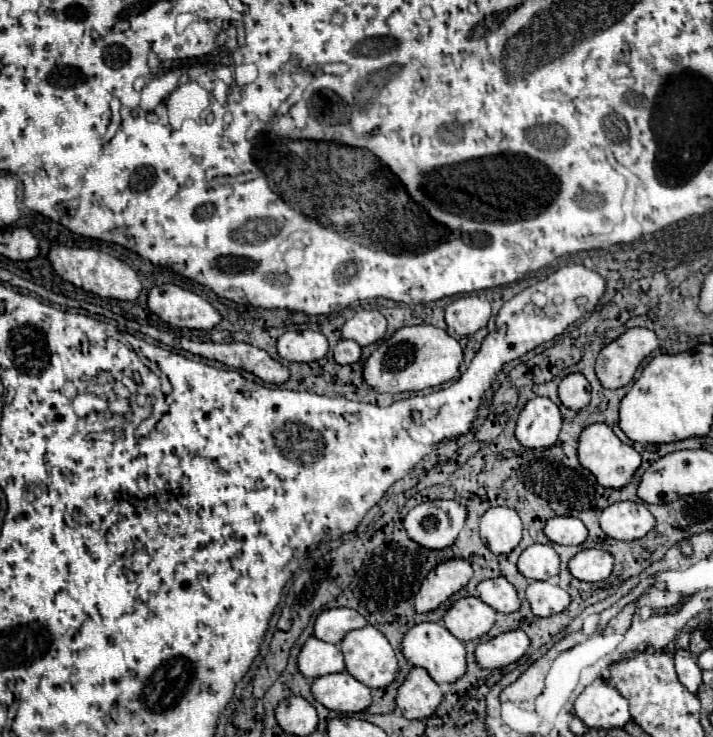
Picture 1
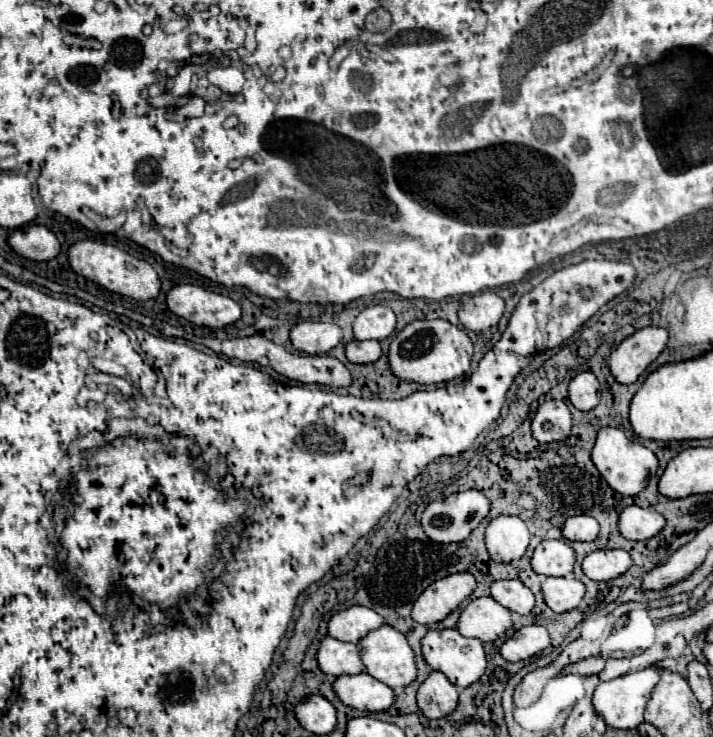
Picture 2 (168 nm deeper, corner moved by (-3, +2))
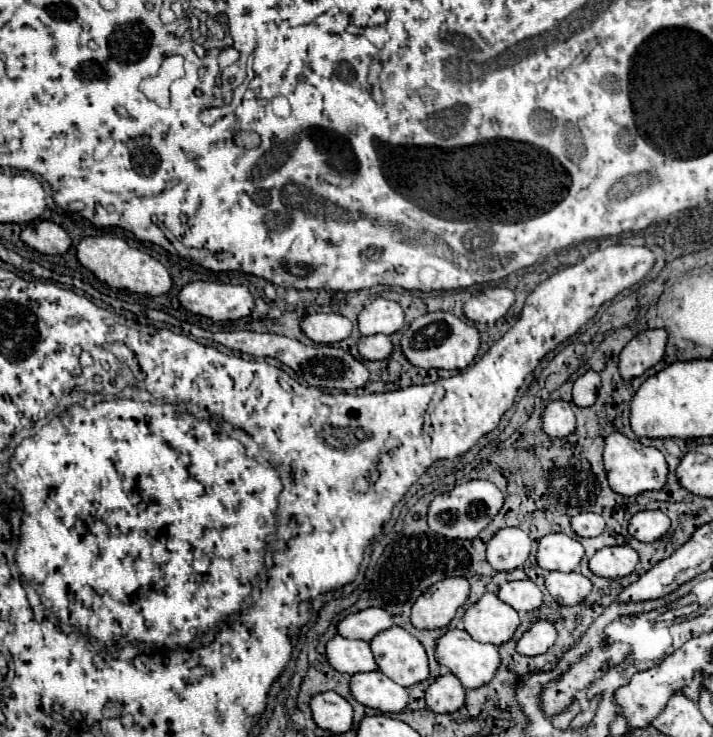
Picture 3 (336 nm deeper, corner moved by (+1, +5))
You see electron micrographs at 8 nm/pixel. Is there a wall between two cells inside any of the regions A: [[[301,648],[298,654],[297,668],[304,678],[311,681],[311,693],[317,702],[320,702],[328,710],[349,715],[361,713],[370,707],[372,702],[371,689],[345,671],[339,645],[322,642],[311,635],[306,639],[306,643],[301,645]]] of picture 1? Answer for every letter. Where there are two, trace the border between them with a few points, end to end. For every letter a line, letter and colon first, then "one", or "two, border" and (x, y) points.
A: two, border (344, 671), (320, 675), (311, 681)

